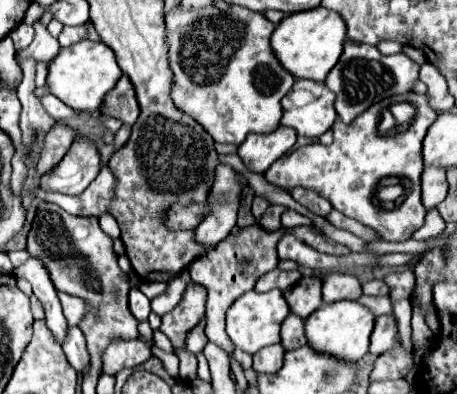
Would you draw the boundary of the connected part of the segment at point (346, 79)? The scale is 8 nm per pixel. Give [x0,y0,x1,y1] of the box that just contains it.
[326,39,420,123]

